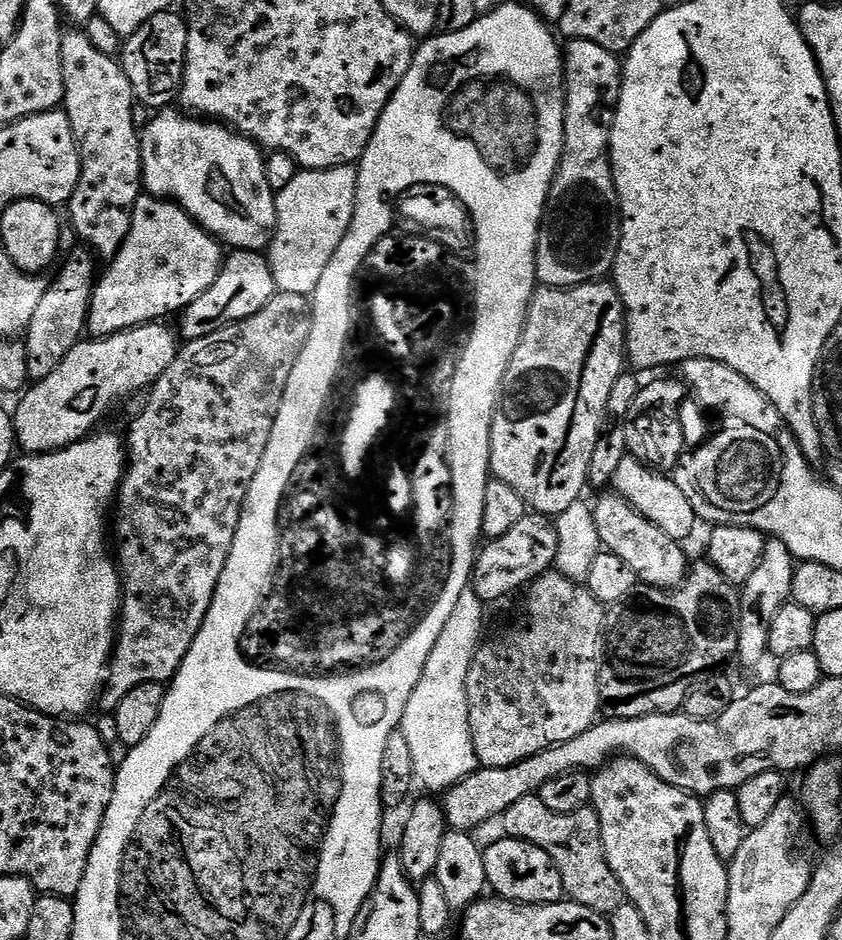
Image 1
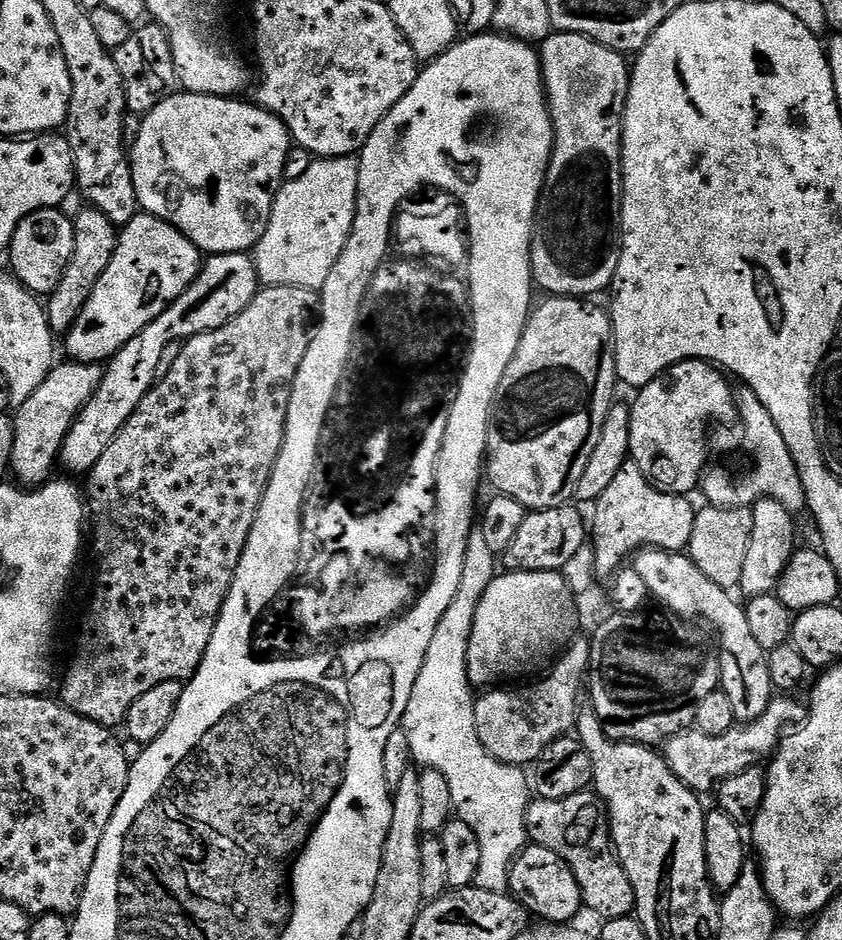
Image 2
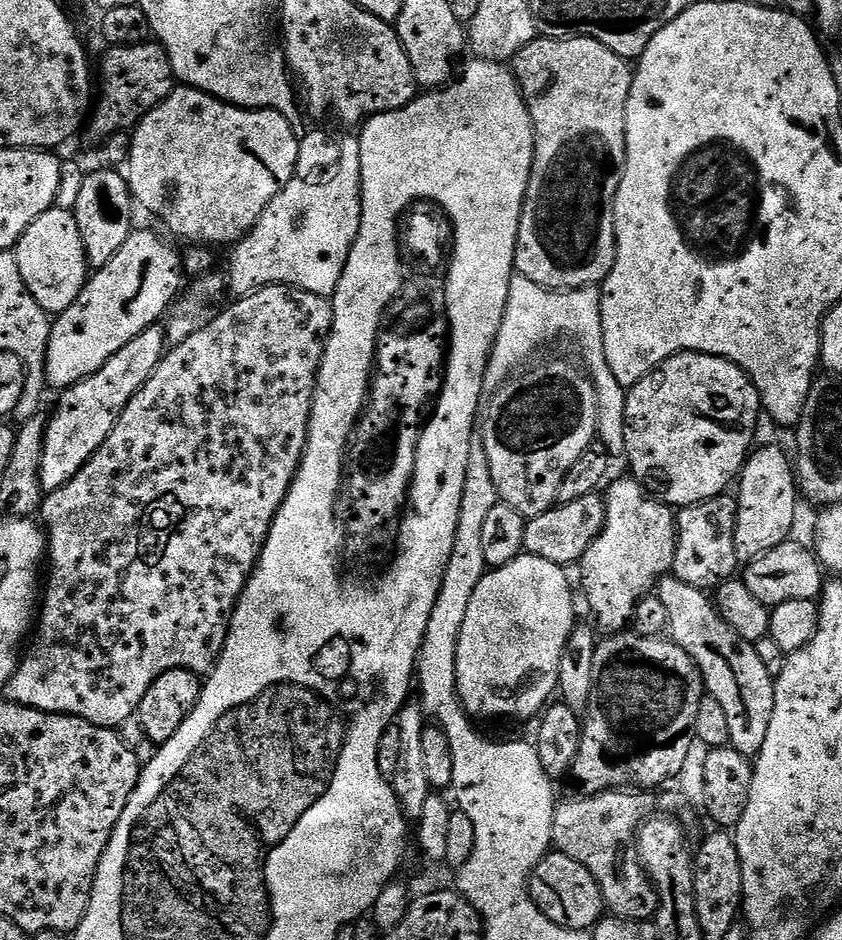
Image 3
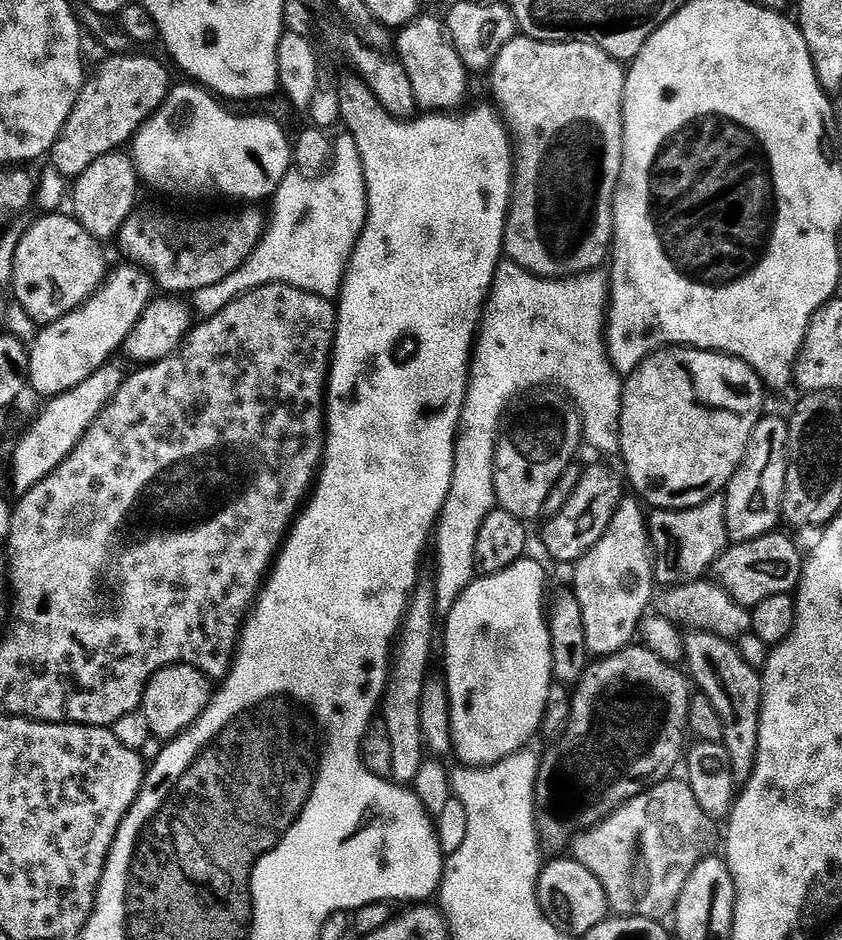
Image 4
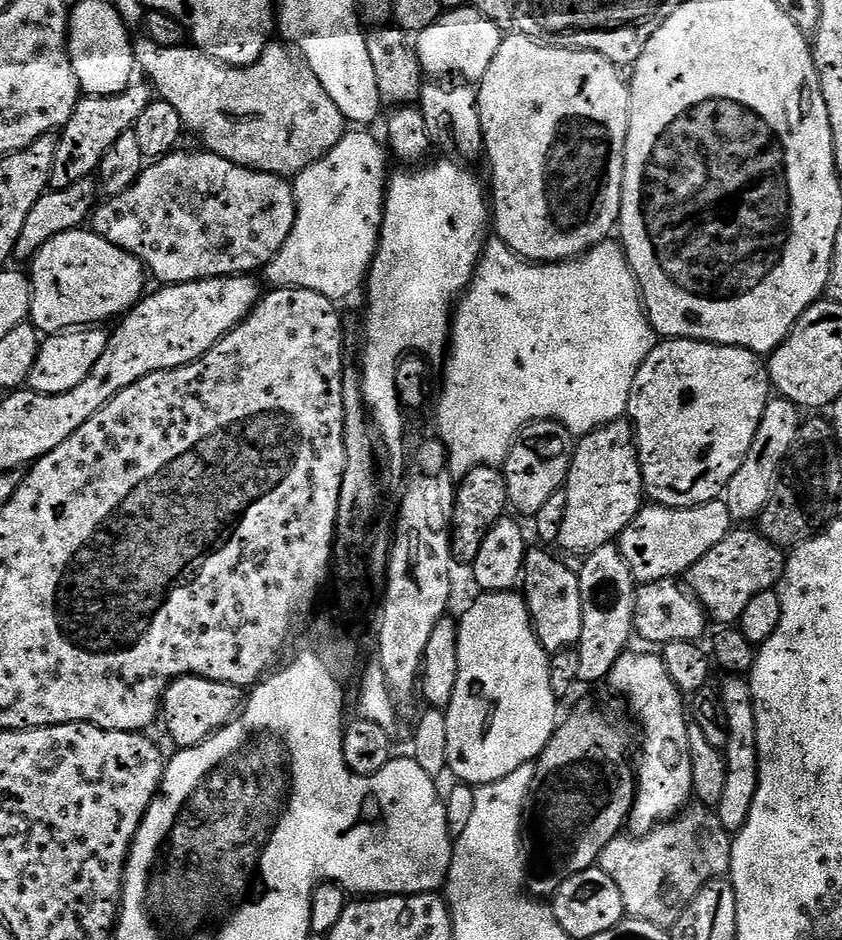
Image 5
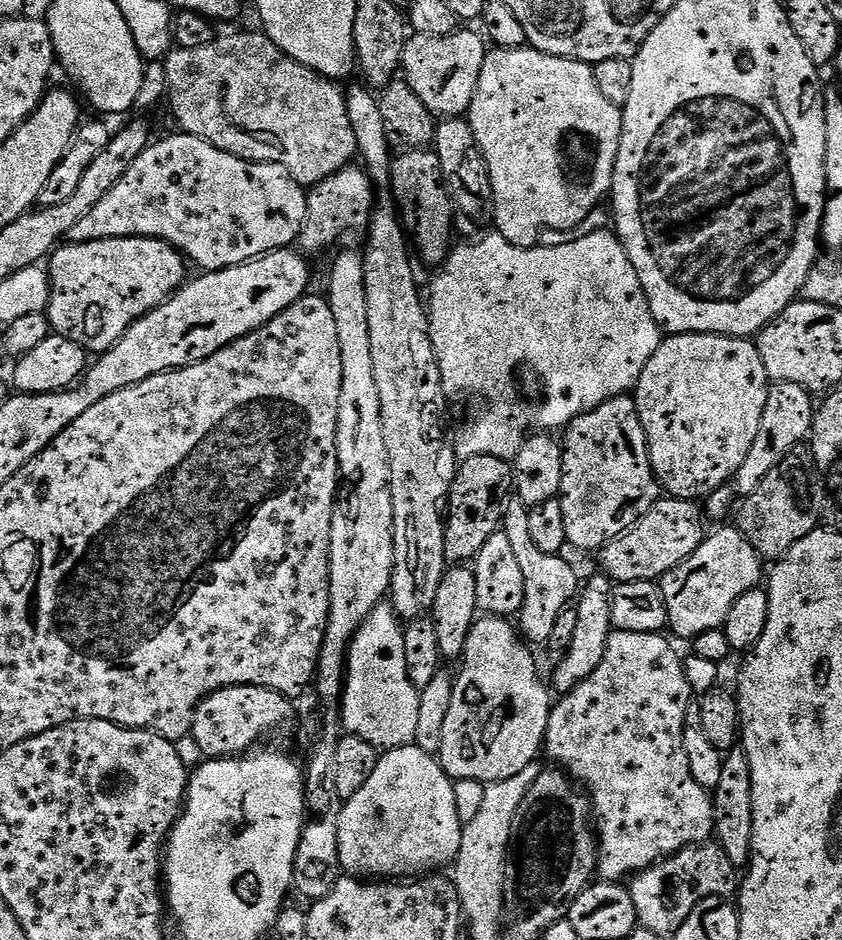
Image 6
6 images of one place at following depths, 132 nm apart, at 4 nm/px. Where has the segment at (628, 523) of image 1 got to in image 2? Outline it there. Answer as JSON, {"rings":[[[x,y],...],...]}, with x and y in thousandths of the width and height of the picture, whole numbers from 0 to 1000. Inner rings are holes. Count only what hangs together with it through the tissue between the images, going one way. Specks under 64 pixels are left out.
{"rings":[[[771,581],[754,588],[753,603],[767,618],[771,631],[778,637],[780,634],[800,654],[814,655],[817,660],[837,660],[850,671],[855,680],[854,735],[867,743],[867,752],[876,768],[899,766],[919,743],[919,733],[914,726],[911,693],[900,687],[891,670],[885,646],[869,635],[873,633],[866,627],[848,623],[848,619],[843,619],[843,615],[838,615],[838,611],[834,611],[834,606],[829,606],[812,587],[793,587],[789,583]]]}

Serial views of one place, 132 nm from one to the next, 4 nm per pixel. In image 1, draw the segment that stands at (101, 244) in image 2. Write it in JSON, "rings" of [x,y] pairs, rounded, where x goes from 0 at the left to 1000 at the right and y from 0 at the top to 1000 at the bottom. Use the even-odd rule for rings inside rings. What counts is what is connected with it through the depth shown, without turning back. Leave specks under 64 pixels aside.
{"rings":[[[94,263],[70,278],[65,286],[67,295],[62,302],[59,298],[53,305],[50,318],[40,330],[40,338],[36,338],[36,347],[27,354],[26,367],[30,370],[34,405],[46,405],[63,398],[83,372],[101,361],[109,311],[114,307],[116,278],[103,263]]]}

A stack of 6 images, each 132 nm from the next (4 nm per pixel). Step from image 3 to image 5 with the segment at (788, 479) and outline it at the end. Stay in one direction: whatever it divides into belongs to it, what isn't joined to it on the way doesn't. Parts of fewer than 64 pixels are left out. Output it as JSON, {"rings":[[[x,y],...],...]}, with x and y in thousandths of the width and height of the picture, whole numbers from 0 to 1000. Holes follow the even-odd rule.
{"rings":[[[930,423],[913,424],[910,436],[905,440],[905,449],[900,449],[900,462],[895,462],[895,470],[891,470],[891,479],[881,496],[876,496],[876,504],[867,509],[860,521],[857,530],[867,543],[871,554],[901,554],[904,545],[914,534],[917,523],[928,510],[933,490],[942,484],[941,476],[950,460],[951,450],[952,438],[943,428]]]}

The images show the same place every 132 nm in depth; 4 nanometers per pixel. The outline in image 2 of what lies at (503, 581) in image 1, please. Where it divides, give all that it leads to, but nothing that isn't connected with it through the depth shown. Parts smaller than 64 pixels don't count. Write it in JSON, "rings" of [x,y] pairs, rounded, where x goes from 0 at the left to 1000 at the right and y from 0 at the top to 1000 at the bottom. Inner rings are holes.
{"rings":[[[679,538],[632,543],[624,548],[610,577],[596,589],[596,600],[605,609],[665,609],[695,579],[695,550],[692,553]]]}

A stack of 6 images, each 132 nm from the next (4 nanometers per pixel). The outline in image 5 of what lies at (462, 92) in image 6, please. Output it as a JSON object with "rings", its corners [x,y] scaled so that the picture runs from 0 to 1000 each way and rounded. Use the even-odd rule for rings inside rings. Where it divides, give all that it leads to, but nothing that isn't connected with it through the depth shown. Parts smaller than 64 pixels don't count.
{"rings":[[[559,6],[529,12],[515,28],[493,35],[492,50],[502,76],[513,83],[545,83],[551,87],[568,87],[577,79],[596,41],[596,32],[572,19]],[[513,80],[513,81],[511,81]],[[542,81],[542,82],[532,82]]]}

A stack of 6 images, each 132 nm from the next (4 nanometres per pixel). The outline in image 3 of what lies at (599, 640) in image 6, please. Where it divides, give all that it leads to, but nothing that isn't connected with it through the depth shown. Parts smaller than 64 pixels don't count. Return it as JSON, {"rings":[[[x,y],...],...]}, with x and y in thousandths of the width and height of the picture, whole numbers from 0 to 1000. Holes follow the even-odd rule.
{"rings":[[[754,509],[745,510],[728,510],[721,516],[722,523],[720,519],[716,524],[717,559],[710,572],[705,572],[705,577],[688,597],[691,604],[691,634],[698,641],[704,657],[708,659],[707,667],[717,674],[739,672],[749,665],[755,641],[780,624],[785,614],[797,610],[803,584],[803,550],[799,541],[771,528],[765,521],[765,516],[759,515]]]}

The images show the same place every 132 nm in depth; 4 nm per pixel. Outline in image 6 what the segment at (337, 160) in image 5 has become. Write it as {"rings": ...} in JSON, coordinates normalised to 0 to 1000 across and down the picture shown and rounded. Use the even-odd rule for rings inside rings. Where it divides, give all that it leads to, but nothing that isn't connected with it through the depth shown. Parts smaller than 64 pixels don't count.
{"rings":[[[414,177],[368,200],[366,204],[366,235],[356,247],[354,264],[357,269],[380,268],[399,260],[422,243],[436,244],[444,220],[444,197],[428,177]]]}

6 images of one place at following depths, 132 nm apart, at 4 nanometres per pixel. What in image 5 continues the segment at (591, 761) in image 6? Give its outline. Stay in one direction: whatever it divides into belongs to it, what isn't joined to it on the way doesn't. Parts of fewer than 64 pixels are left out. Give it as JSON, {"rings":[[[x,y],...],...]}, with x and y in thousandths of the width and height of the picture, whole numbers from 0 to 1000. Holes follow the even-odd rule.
{"rings":[[[765,693],[770,694],[740,694],[734,704],[729,704],[727,716],[721,721],[723,729],[728,728],[739,739],[746,740],[746,749],[752,757],[749,761],[758,767],[762,787],[765,783],[765,801],[760,804],[760,813],[758,804],[755,852],[751,855],[745,874],[752,890],[766,889],[784,877],[802,872],[824,851],[817,784],[819,762],[815,756],[815,741],[796,721],[787,697],[779,695],[778,698],[774,695],[778,693]]]}

